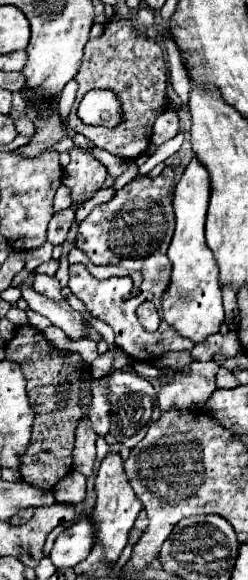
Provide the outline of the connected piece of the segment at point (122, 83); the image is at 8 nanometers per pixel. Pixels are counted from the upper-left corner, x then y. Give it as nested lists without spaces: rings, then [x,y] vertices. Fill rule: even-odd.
[[[114,16],[106,24],[104,34],[96,40],[88,40],[88,44],[84,46],[84,60],[82,60],[80,72],[76,72],[74,80],[78,82],[78,92],[76,92],[76,100],[74,100],[70,116],[68,116],[68,124],[76,132],[84,134],[96,148],[108,150],[110,154],[116,154],[126,160],[138,158],[150,142],[154,120],[168,106],[168,94],[166,94],[168,76],[166,76],[166,60],[164,60],[162,48],[158,44],[150,42],[144,34],[136,32],[130,26],[130,22],[122,20],[120,16]],[[94,88],[112,90],[116,94],[116,98],[120,100],[122,122],[116,124],[116,128],[86,126],[76,116],[76,108],[82,100],[82,96]]]

